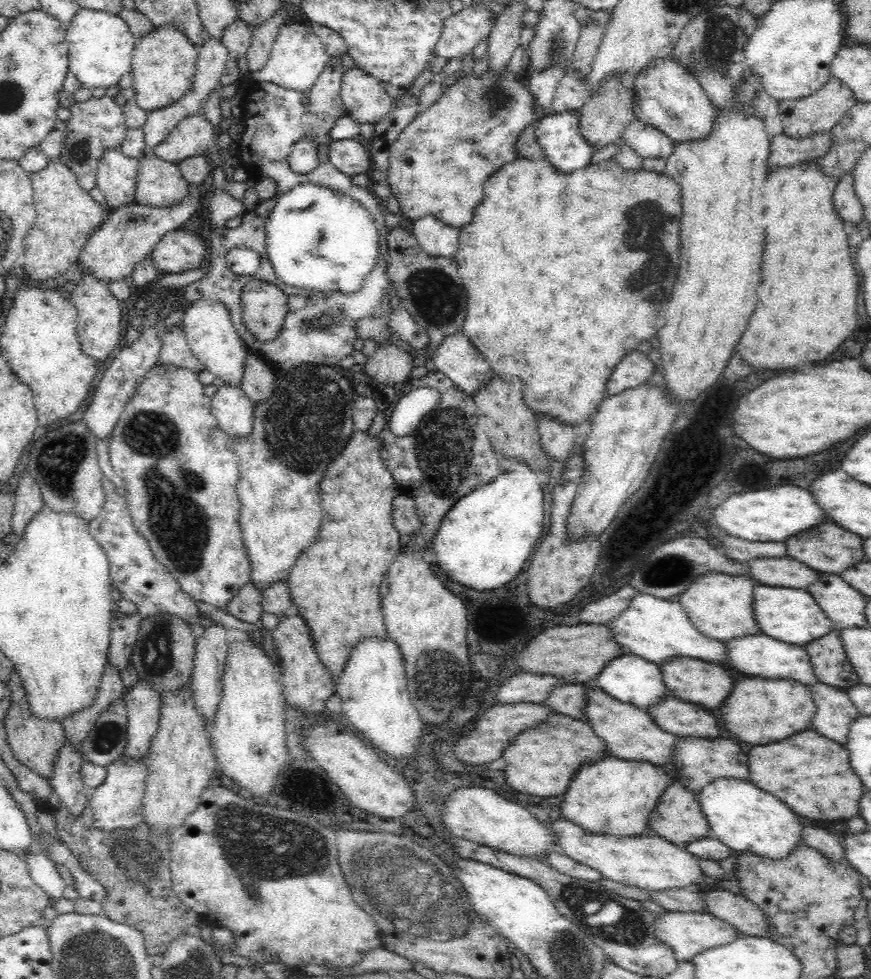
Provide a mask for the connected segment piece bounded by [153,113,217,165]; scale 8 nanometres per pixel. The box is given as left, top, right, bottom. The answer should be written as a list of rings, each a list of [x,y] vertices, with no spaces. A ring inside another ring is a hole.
[[[200,114],[184,117],[160,144],[156,144],[153,153],[170,163],[186,158],[207,154],[207,149],[216,141],[216,130]]]

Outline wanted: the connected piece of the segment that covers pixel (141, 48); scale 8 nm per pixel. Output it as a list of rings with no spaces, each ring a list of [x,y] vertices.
[[[162,24],[140,37],[133,48],[131,72],[126,80],[135,90],[134,99],[140,108],[154,111],[182,98],[192,84],[197,54],[196,44],[171,24]]]

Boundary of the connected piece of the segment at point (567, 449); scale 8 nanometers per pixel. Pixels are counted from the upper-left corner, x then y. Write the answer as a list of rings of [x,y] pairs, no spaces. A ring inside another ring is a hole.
[[[542,416],[538,420],[540,424],[541,445],[544,452],[548,452],[554,460],[560,460],[566,464],[571,458],[569,454],[572,453],[574,445],[574,428],[566,426],[558,420],[546,418]]]

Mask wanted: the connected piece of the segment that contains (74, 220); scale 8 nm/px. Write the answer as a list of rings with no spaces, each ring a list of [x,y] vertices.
[[[49,161],[46,168],[38,170],[38,172],[29,173],[29,177],[33,188],[33,203],[37,212],[36,220],[32,228],[24,239],[24,271],[28,274],[27,278],[34,278],[40,282],[48,282],[54,277],[64,273],[72,264],[77,264],[80,253],[88,239],[96,232],[96,229],[105,221],[109,212],[109,208],[104,208],[95,202],[90,196],[88,190],[84,190],[79,185],[75,172],[71,168],[59,161]]]

